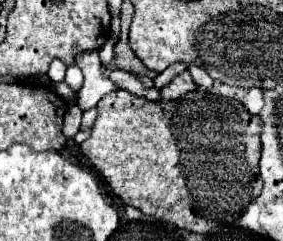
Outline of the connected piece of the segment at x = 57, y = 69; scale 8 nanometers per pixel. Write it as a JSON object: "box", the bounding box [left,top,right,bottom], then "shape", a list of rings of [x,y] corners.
{"box":[47,60,66,82],"shape":[[[52,60],[47,75],[50,76],[52,82],[62,82],[64,80],[65,72],[66,64],[64,64],[64,62],[60,62],[60,60]]]}

